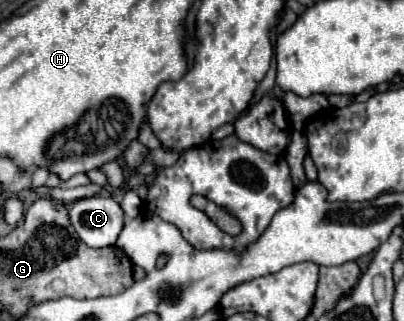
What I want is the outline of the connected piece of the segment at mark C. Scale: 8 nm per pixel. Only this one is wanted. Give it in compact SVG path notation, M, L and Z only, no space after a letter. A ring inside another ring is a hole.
M92 196L70 206L70 222L86 246L104 248L116 244L124 226L124 212L114 198Z

